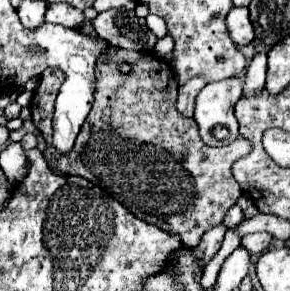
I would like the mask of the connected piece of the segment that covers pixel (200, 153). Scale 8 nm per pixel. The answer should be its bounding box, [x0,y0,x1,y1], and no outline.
[31,48,249,248]

